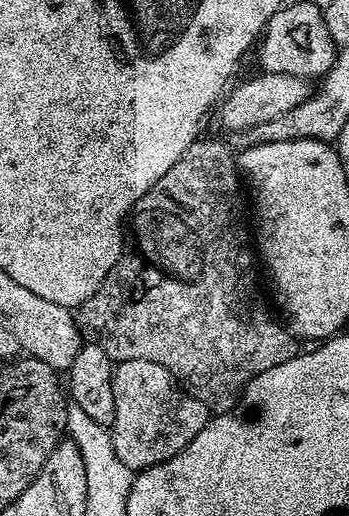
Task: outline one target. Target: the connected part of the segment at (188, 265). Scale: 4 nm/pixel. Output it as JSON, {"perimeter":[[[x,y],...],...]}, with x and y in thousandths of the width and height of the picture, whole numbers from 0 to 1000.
{"perimeter":[[[587,266],[564,267],[562,275],[544,281],[544,289],[533,289],[533,297],[521,297],[521,304],[510,304],[510,312],[499,312],[499,320],[490,328],[481,329],[479,335],[470,337],[467,343],[456,347],[453,353],[444,355],[444,359],[433,362],[398,390],[390,391],[387,397],[381,397],[372,411],[372,422],[361,432],[361,469],[355,475],[355,488],[347,490],[341,506],[327,514],[327,521],[315,521],[315,529],[304,529],[298,548],[284,556],[284,560],[278,560],[246,585],[229,589],[223,597],[223,618],[226,624],[249,636],[249,640],[255,634],[255,638],[275,647],[266,649],[272,663],[287,667],[287,674],[307,684],[324,700],[332,703],[347,703],[350,700],[441,700],[441,707],[464,707],[464,715],[476,715],[496,731],[501,731],[504,740],[513,742],[530,758],[542,758],[556,771],[587,781],[590,787],[596,787],[599,798],[628,800],[636,797],[659,797],[668,789],[673,789],[676,781],[699,766],[699,758],[711,750],[711,740],[716,740],[728,731],[739,731],[739,723],[762,723],[762,715],[785,715],[785,707],[808,707],[819,700],[831,700],[854,684],[854,672],[848,672],[854,657],[851,651],[840,649],[834,640],[828,640],[828,636],[817,632],[799,616],[791,620],[788,614],[779,612],[762,597],[756,597],[756,587],[745,581],[742,568],[734,566],[734,533],[722,527],[722,494],[728,502],[728,486],[716,477],[716,448],[713,442],[711,448],[699,442],[699,424],[688,419],[688,362],[693,370],[693,347],[682,337],[679,302],[670,298],[670,293],[665,300],[662,289],[653,287],[648,279],[628,277],[619,269],[585,267]]]}

